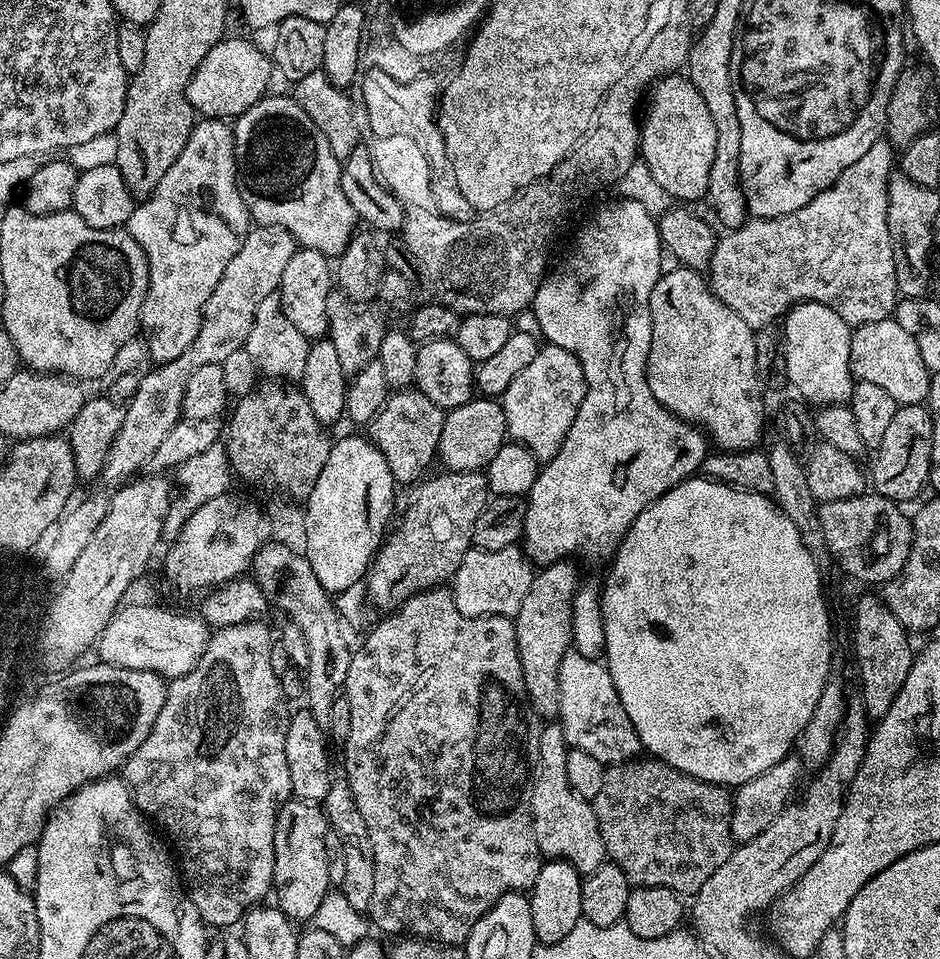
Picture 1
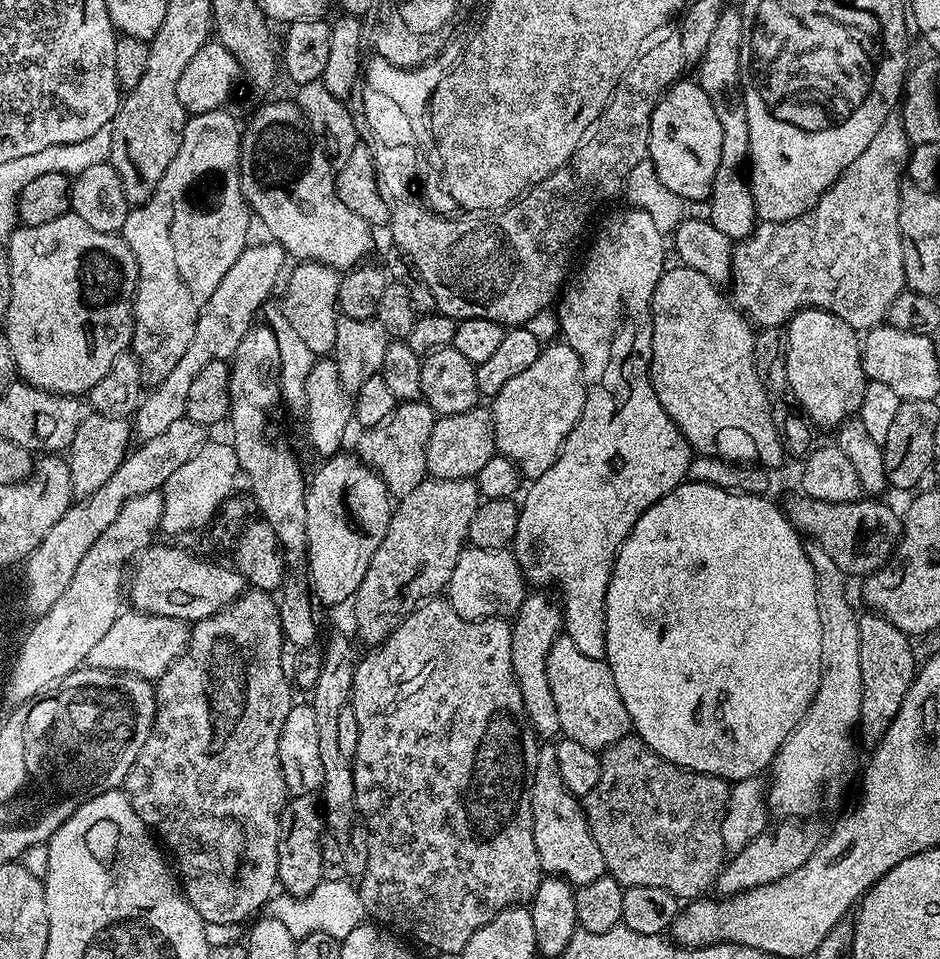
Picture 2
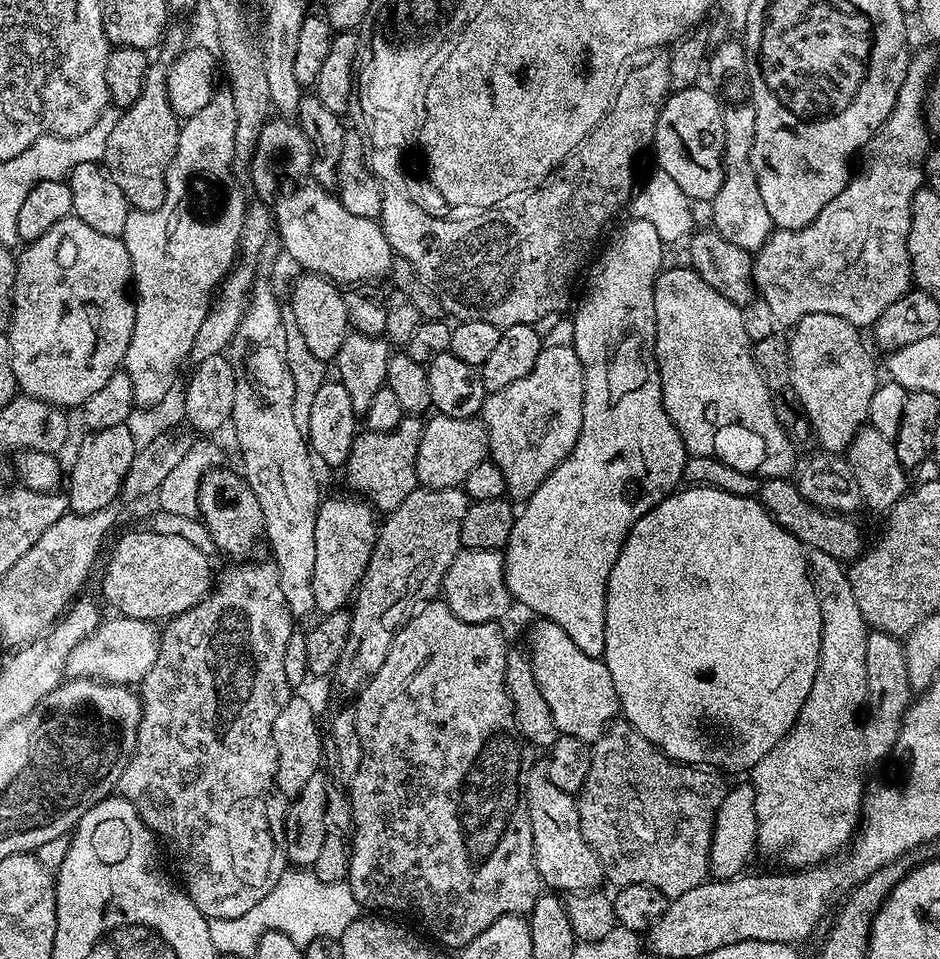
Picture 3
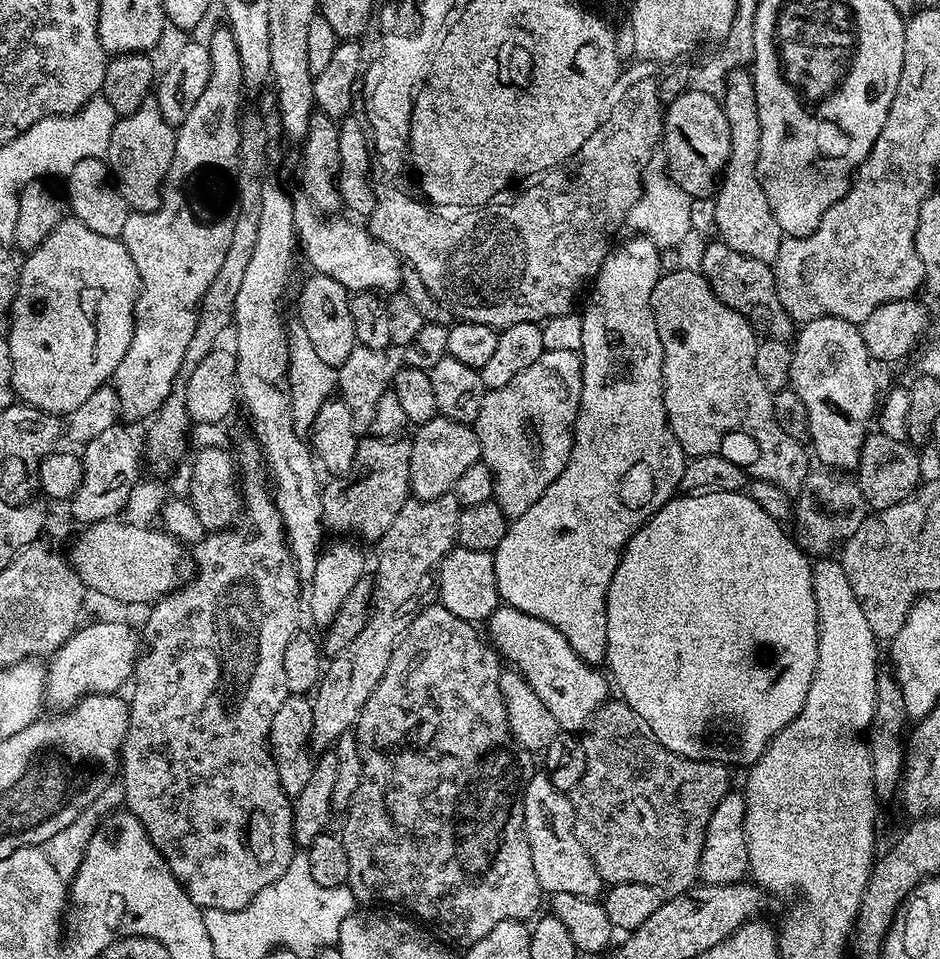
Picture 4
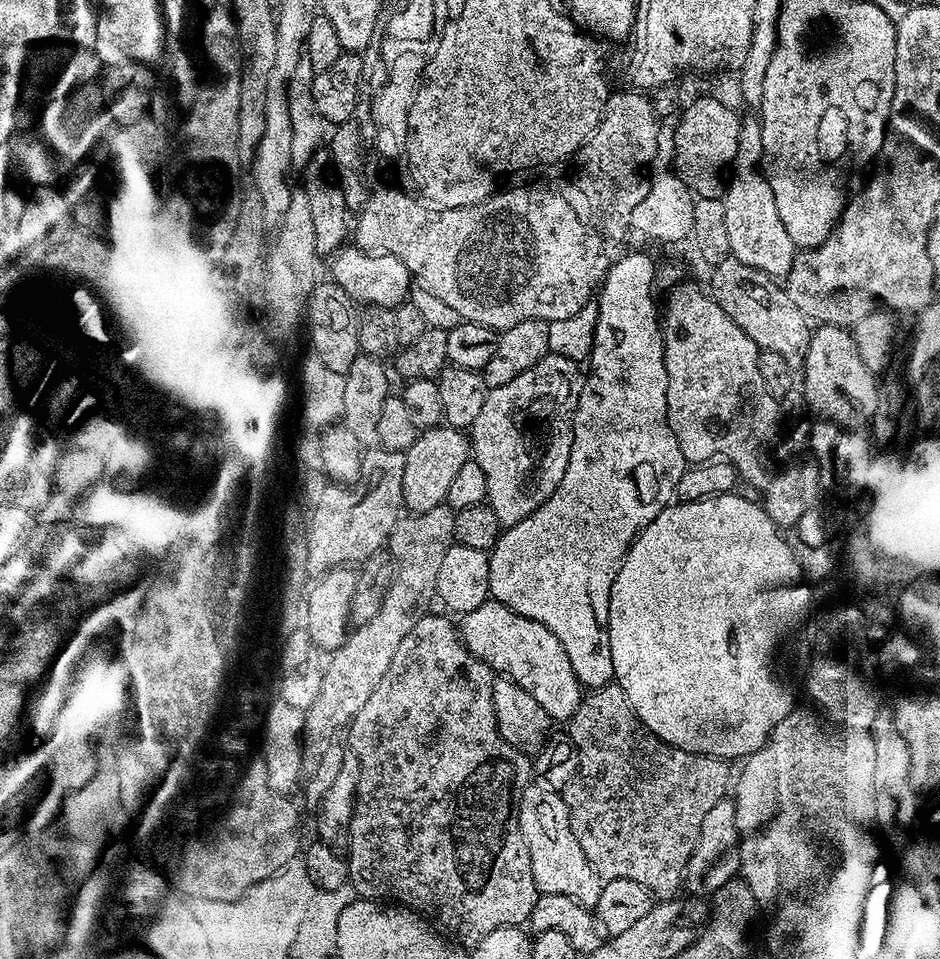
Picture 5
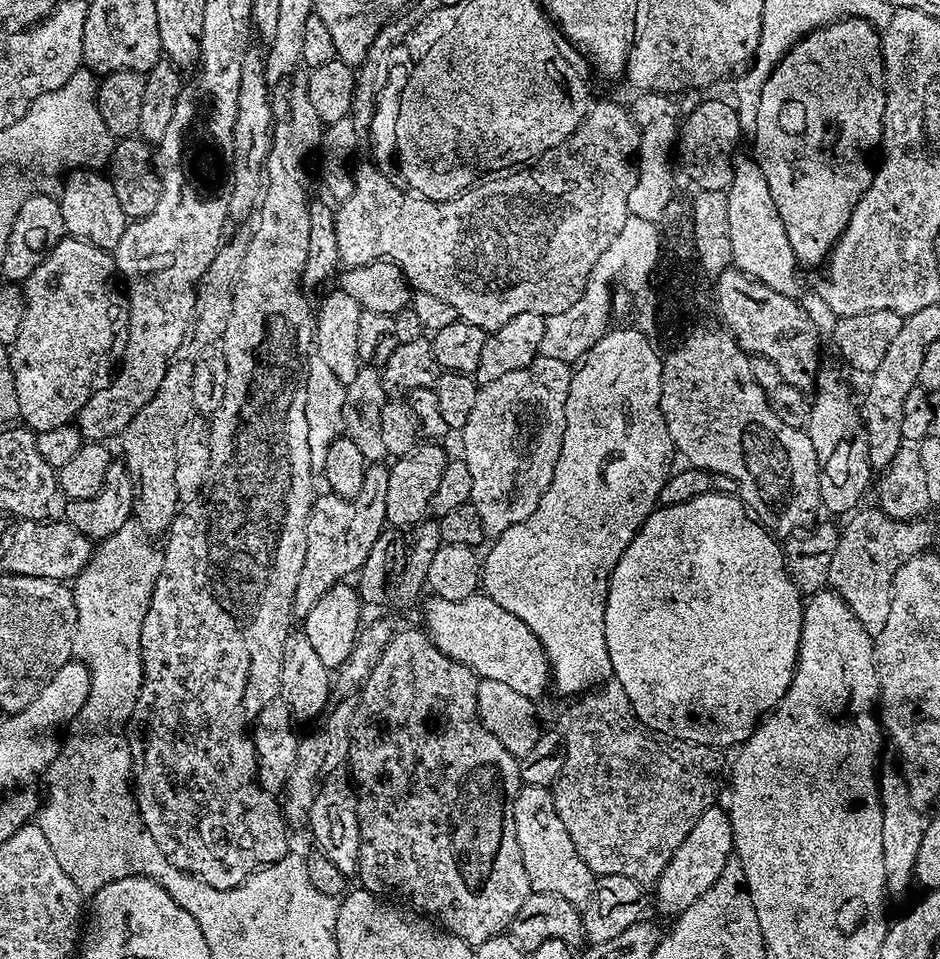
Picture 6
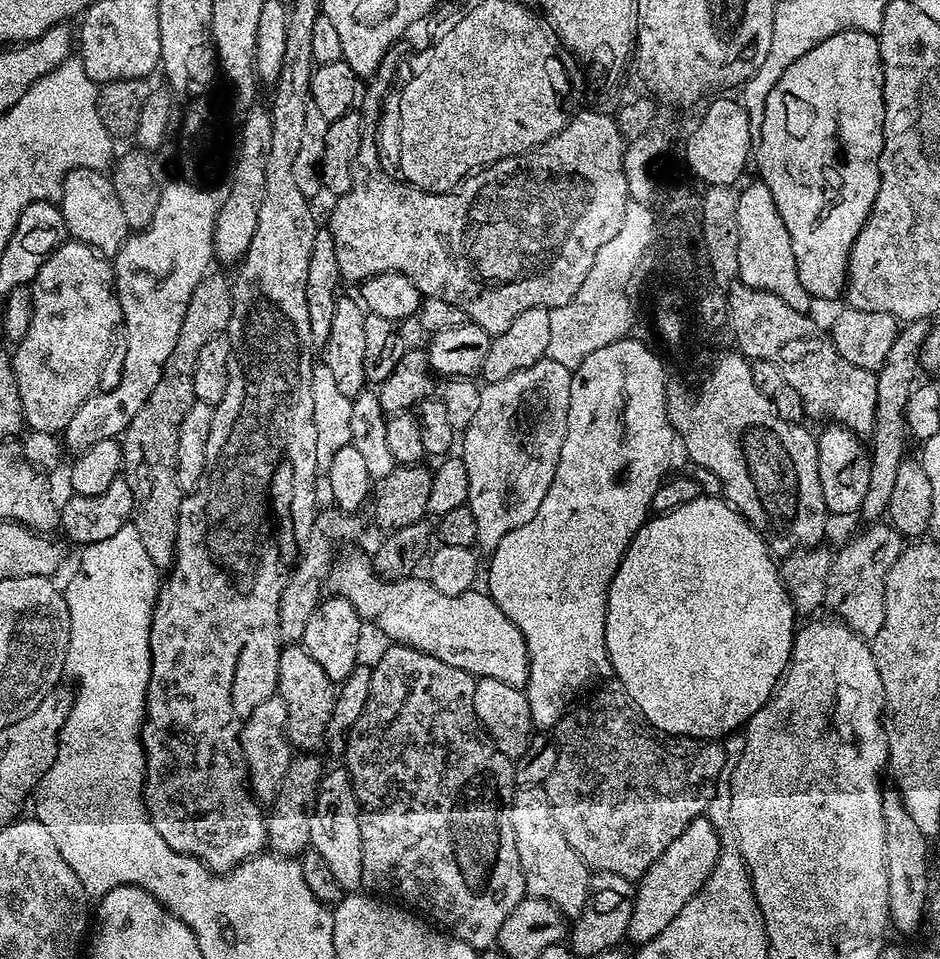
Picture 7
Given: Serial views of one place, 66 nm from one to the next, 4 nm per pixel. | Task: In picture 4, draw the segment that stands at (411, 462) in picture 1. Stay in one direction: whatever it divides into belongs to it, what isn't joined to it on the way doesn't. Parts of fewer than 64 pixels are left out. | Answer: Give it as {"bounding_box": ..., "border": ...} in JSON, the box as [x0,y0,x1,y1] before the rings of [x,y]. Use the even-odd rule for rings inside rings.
{"bounding_box":[320,434,411,542],"border":[[[368,434],[357,439],[354,466],[346,475],[329,479],[329,484],[327,481],[323,485],[320,497],[325,529],[329,533],[353,532],[364,540],[379,542],[410,498],[411,449],[411,443],[404,438],[384,440]]]}

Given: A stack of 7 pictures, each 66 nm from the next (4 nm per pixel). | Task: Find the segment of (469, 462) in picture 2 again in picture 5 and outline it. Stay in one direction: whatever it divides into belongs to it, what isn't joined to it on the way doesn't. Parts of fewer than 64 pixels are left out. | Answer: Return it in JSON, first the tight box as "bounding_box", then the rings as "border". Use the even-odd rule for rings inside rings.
{"bounding_box":[402,426,470,513],"border":[[[441,426],[426,428],[417,435],[404,453],[402,470],[403,507],[409,513],[434,510],[434,506],[445,503],[451,483],[458,470],[470,458],[470,440],[459,428]]]}

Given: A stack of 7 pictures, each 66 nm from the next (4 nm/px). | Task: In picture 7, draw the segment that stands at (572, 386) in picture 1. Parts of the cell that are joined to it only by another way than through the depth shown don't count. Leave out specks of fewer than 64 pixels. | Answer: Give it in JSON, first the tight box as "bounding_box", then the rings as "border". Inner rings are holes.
{"bounding_box":[462,358,573,554],"border":[[[545,358],[526,370],[518,370],[518,374],[510,374],[510,378],[502,378],[502,382],[485,383],[481,387],[474,422],[462,432],[462,459],[466,478],[470,478],[466,507],[478,522],[476,544],[481,553],[491,554],[510,530],[526,526],[526,522],[538,514],[538,506],[542,506],[542,498],[546,498],[546,490],[550,490],[550,482],[554,482],[554,470],[558,470],[562,442],[568,433],[566,422],[572,374],[573,369]]]}

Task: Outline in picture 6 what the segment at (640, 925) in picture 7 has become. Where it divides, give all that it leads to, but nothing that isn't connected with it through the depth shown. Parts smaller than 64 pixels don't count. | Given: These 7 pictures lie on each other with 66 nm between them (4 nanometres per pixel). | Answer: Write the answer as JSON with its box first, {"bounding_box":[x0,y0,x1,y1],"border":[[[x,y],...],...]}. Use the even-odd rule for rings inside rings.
{"bounding_box":[654,806,733,918],"border":[[[720,806],[707,808],[702,818],[694,822],[694,830],[686,834],[686,842],[682,842],[682,846],[674,852],[674,858],[670,858],[666,870],[662,870],[662,874],[656,879],[654,891],[657,910],[664,916],[675,918],[694,906],[694,902],[698,902],[698,898],[702,898],[702,894],[706,894],[706,890],[710,890],[714,882],[718,882],[722,870],[726,870],[733,856],[732,823],[727,811]]]}

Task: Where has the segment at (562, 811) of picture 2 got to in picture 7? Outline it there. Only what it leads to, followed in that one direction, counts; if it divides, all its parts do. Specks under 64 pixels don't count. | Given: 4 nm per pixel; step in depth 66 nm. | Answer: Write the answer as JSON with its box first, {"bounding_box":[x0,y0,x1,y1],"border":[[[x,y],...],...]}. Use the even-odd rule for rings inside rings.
{"bounding_box":[510,787,590,917],"border":[[[517,787],[512,799],[510,822],[514,822],[514,842],[518,846],[527,895],[550,902],[565,917],[579,916],[588,897],[590,869],[574,846],[566,842],[566,834],[562,834],[558,822],[554,822],[554,810],[550,810],[550,798],[546,798],[543,787]]]}

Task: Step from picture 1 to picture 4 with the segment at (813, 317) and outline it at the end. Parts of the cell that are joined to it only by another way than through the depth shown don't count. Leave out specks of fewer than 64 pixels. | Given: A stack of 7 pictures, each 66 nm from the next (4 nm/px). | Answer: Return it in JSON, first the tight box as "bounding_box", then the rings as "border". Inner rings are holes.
{"bounding_box":[790,316,878,474],"border":[[[819,316],[818,318],[807,321],[807,323],[805,323],[801,328],[804,329],[802,329],[801,332],[799,329],[794,336],[794,341],[796,340],[796,344],[793,343],[791,345],[792,377],[790,387],[796,391],[798,398],[802,398],[802,402],[806,402],[806,414],[808,415],[808,435],[810,437],[810,448],[814,453],[814,456],[814,451],[816,451],[816,456],[818,459],[820,459],[819,463],[823,465],[823,467],[829,470],[835,470],[840,474],[848,474],[853,470],[859,469],[860,467],[860,451],[864,445],[864,439],[867,438],[870,431],[870,425],[868,425],[868,423],[870,423],[871,420],[873,423],[874,417],[878,412],[878,396],[876,398],[876,376],[874,373],[872,373],[872,367],[874,367],[874,364],[869,357],[868,351],[866,350],[866,344],[862,342],[862,334],[860,333],[859,324],[851,324],[842,318],[834,318],[833,316]]]}

